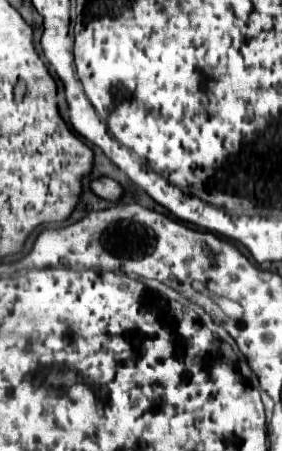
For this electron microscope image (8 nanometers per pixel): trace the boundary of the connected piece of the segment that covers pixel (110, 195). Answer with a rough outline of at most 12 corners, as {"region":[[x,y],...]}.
{"region":[[109,177],[91,181],[91,191],[103,199],[119,199],[123,189]]}

